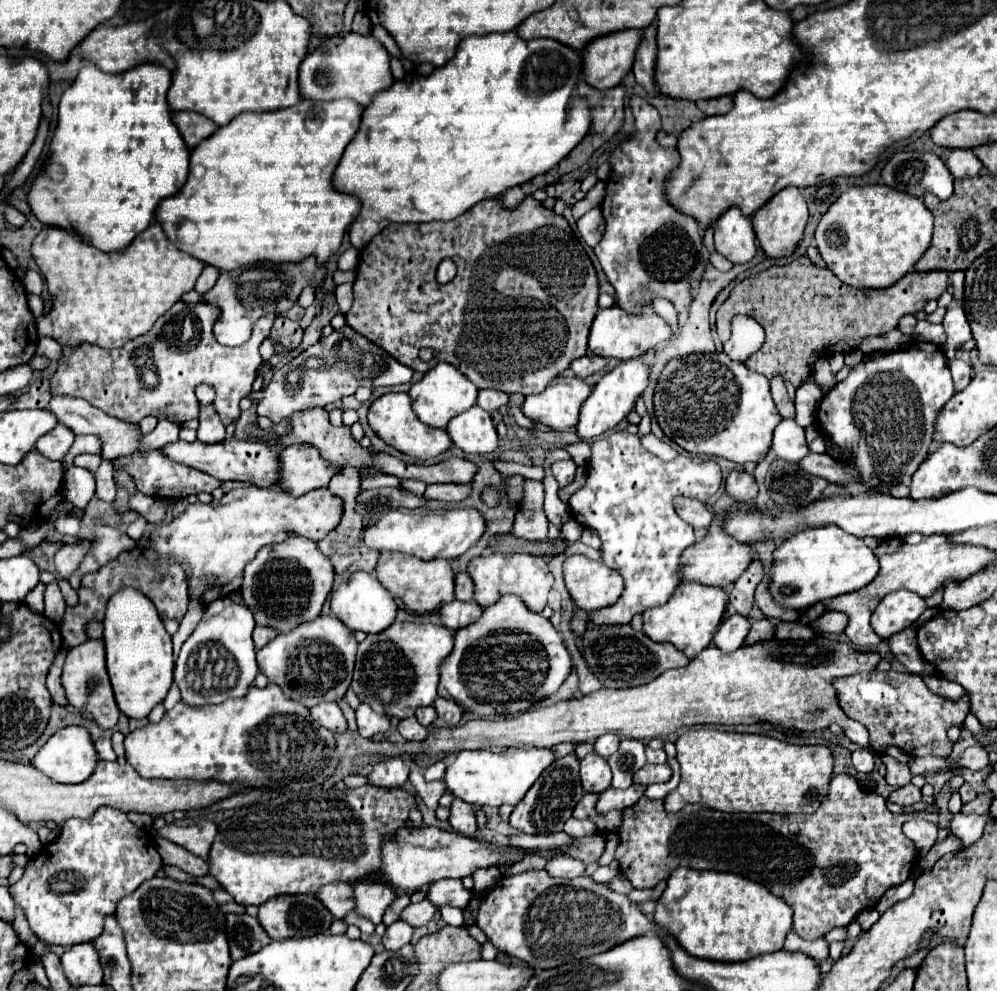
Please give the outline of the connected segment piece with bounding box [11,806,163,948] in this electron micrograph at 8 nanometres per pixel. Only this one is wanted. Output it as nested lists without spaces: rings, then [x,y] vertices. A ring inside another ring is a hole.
[[[105,806],[105,808],[99,808],[97,814],[93,814],[93,818],[67,820],[63,824],[61,836],[55,842],[47,844],[27,864],[23,878],[11,886],[11,896],[25,910],[29,926],[39,940],[67,948],[81,942],[93,942],[97,936],[101,936],[105,916],[115,914],[117,902],[123,896],[135,892],[135,888],[139,888],[145,880],[155,878],[161,866],[163,862],[161,862],[161,856],[157,854],[157,848],[151,836],[147,840],[147,832],[131,824],[125,812]]]

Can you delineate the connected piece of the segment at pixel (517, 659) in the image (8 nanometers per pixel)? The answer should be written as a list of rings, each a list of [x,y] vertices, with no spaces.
[[[507,594],[493,606],[485,608],[483,616],[469,624],[469,628],[459,628],[455,632],[453,652],[441,664],[439,686],[445,688],[449,698],[453,698],[463,710],[479,716],[491,716],[491,712],[511,716],[551,696],[565,682],[569,672],[571,658],[561,640],[561,634],[551,626],[547,618],[531,612],[515,594]]]

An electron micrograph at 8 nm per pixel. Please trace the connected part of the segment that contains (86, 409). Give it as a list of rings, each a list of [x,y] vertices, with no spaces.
[[[55,396],[49,402],[49,410],[57,416],[57,420],[61,424],[65,424],[67,428],[71,428],[75,434],[95,434],[101,438],[101,458],[103,460],[115,460],[117,456],[125,456],[125,454],[133,454],[141,448],[141,438],[143,432],[139,430],[139,426],[129,424],[125,420],[117,420],[113,416],[107,416],[105,412],[93,408],[89,402],[81,400],[81,398],[69,398],[69,396]]]

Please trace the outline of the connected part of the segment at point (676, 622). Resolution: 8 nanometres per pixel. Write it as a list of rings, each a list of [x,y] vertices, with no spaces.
[[[683,582],[677,586],[677,592],[669,598],[667,604],[649,608],[643,614],[643,630],[655,642],[671,642],[685,656],[695,658],[701,650],[705,650],[711,644],[711,640],[723,620],[725,606],[727,606],[727,594],[723,588],[703,586],[703,584],[695,584],[695,582]]]

